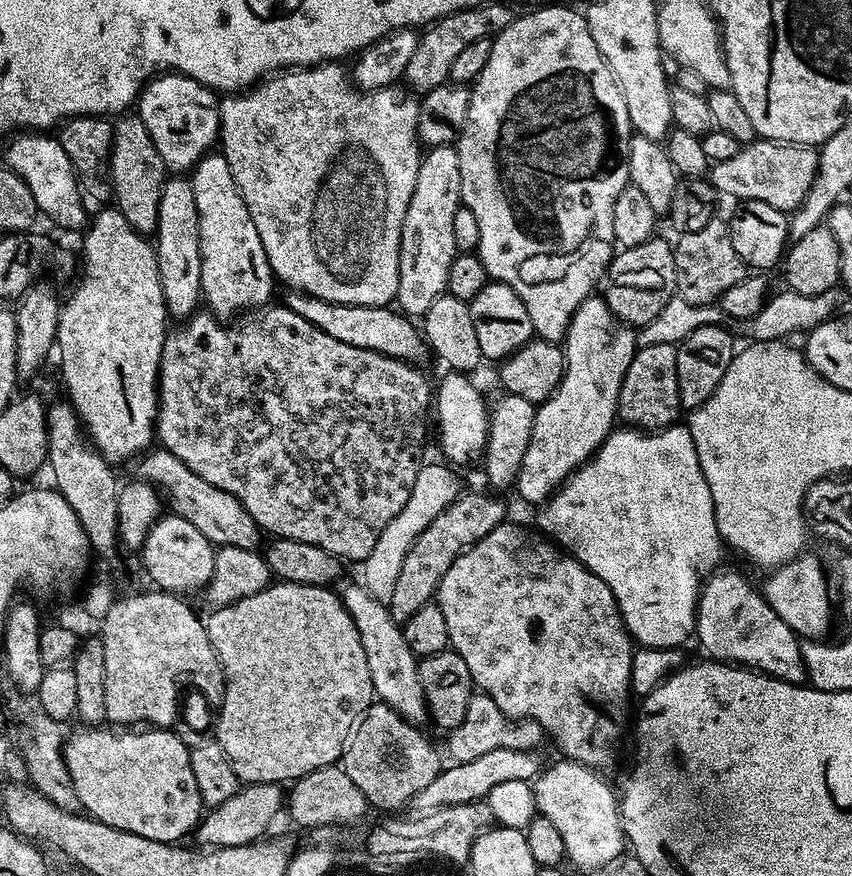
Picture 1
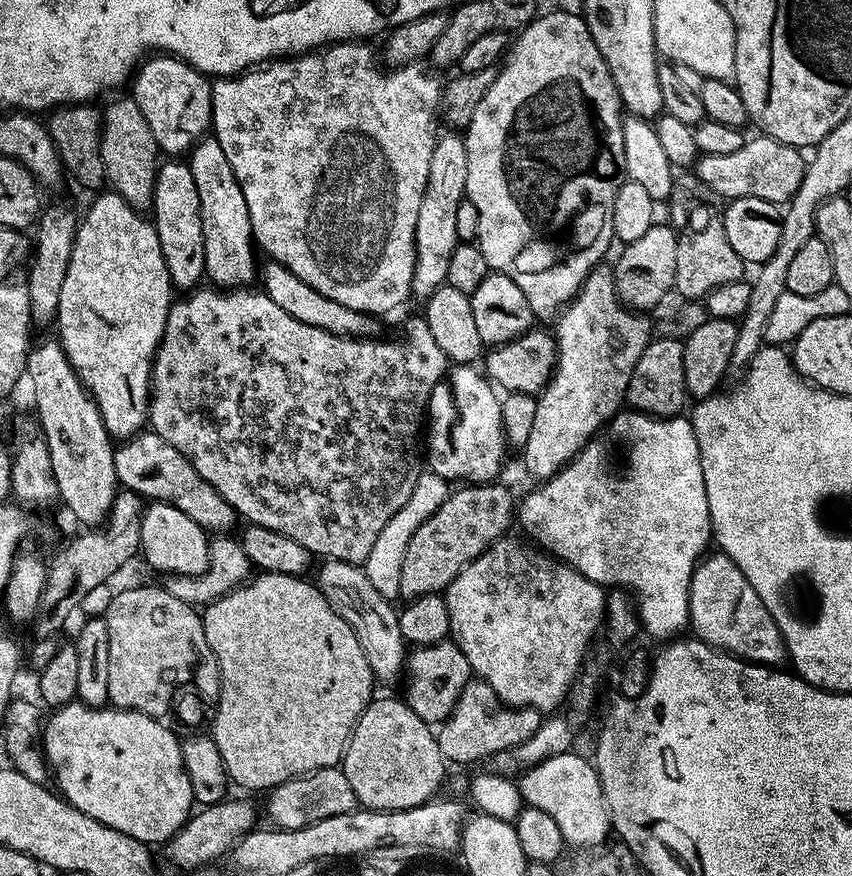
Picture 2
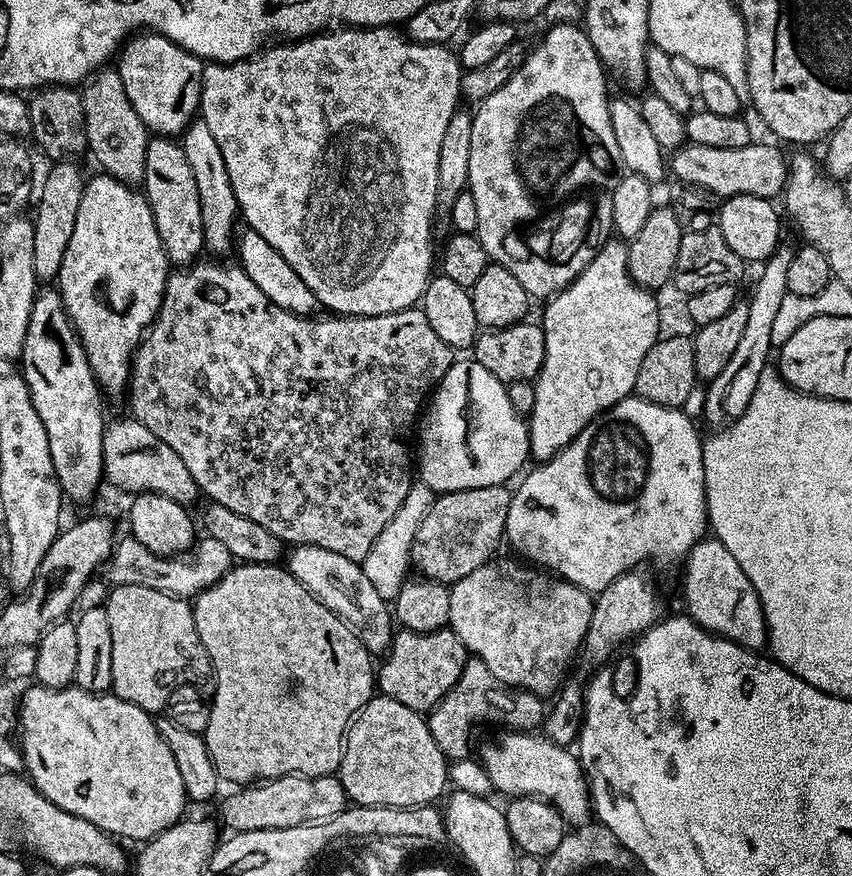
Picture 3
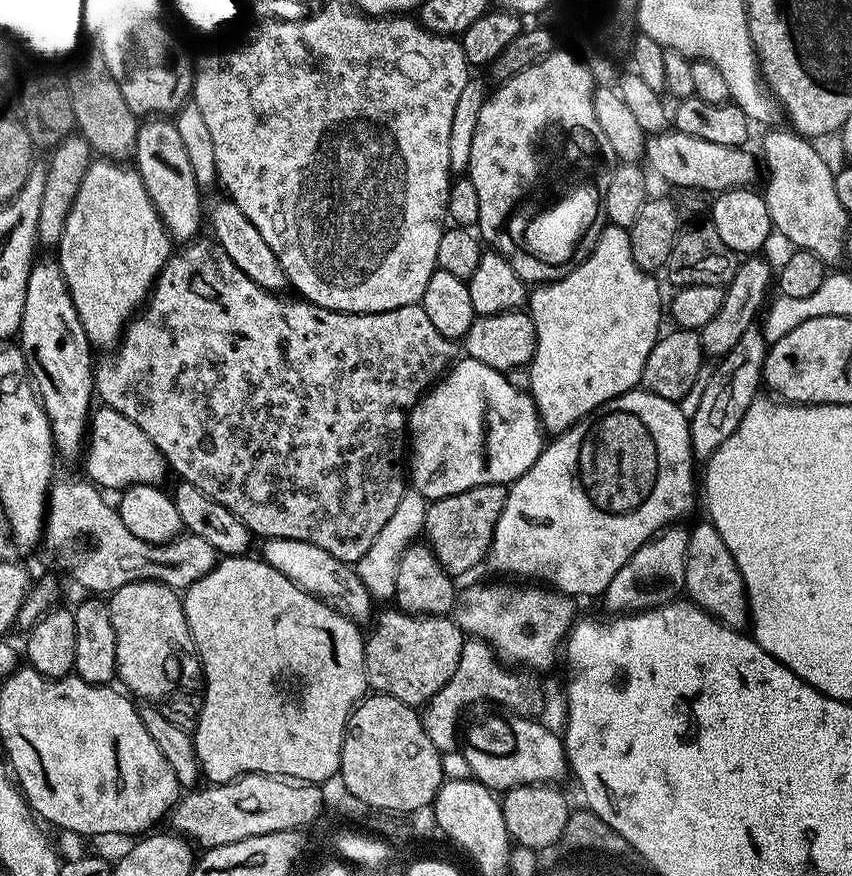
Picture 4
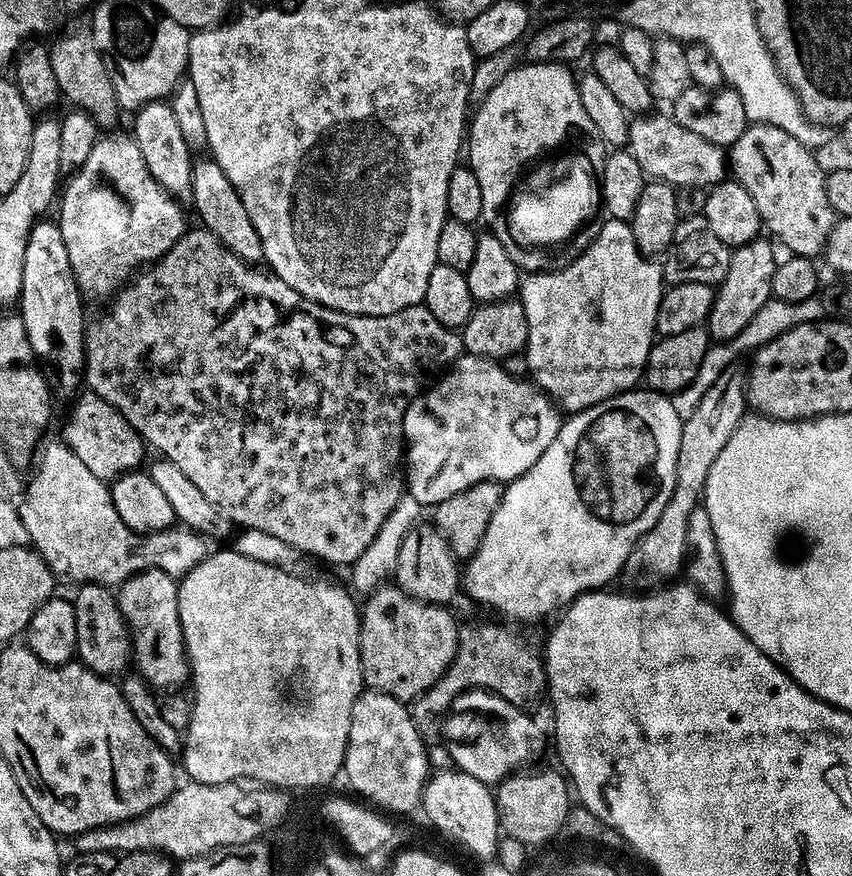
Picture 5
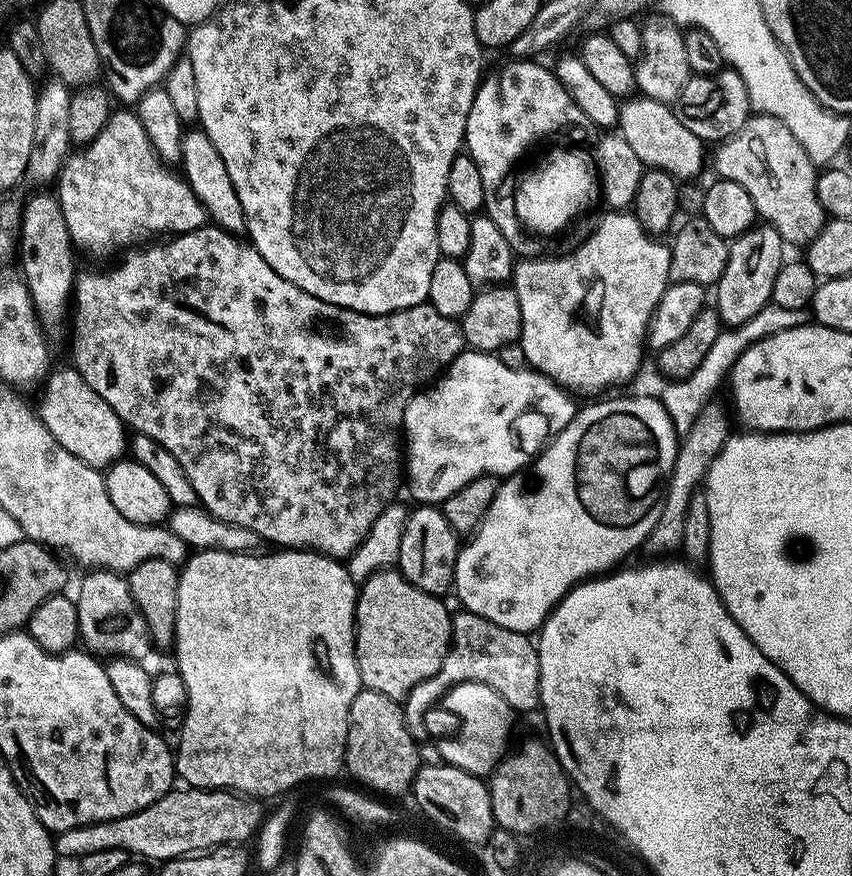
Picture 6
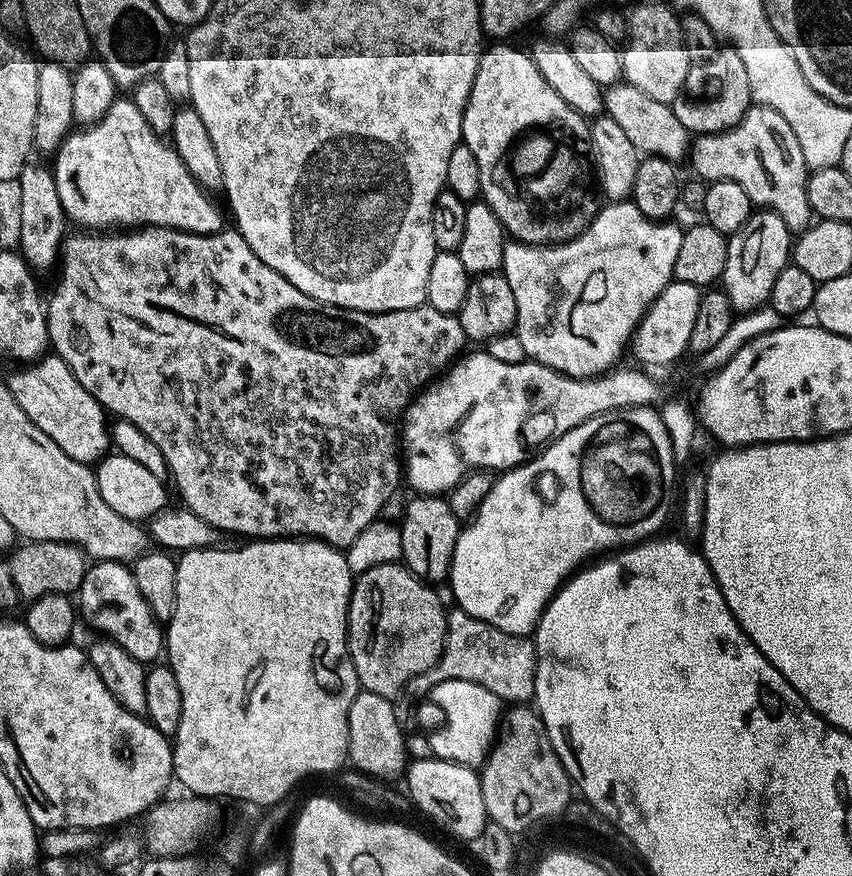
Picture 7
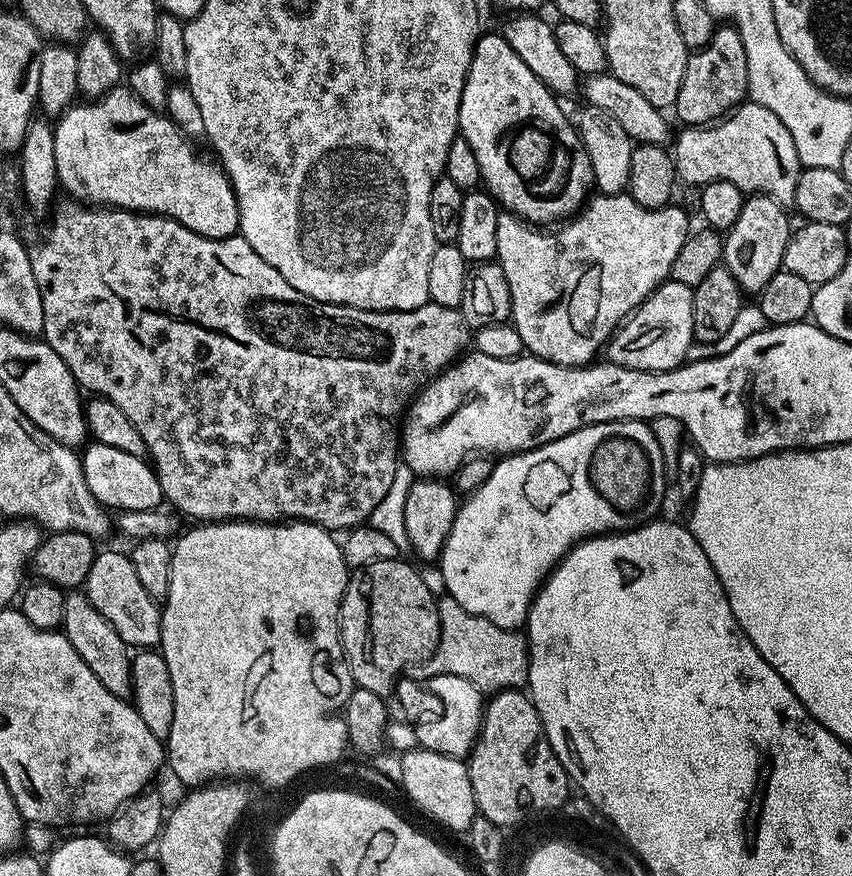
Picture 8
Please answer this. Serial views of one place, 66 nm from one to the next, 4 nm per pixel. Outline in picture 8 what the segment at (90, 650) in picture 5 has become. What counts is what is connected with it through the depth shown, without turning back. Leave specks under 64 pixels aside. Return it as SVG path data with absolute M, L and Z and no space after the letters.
M97 551L94 566L82 585L84 595L90 598L94 610L118 630L118 634L129 646L156 646L160 642L161 605L142 586L138 574L134 574L131 555L120 552Z

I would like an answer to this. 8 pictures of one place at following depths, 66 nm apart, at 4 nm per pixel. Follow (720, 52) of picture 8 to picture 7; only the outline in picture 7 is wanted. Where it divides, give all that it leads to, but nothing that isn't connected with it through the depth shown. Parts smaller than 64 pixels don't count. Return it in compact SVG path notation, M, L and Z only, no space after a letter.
M720 46L710 59L693 63L689 67L686 82L678 98L672 103L672 109L674 118L678 118L682 126L686 126L689 134L705 136L738 126L753 104L750 78L746 75L746 66L738 55L738 50L730 46Z

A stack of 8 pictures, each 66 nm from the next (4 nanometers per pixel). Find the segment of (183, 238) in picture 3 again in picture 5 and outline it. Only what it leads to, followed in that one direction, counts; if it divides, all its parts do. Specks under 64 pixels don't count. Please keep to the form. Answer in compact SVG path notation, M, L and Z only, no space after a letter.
M155 100L135 109L136 121L132 124L130 135L135 140L138 150L142 150L142 158L146 162L146 170L176 200L188 202L192 199L191 174L194 163L194 152L186 146L186 138L178 127L171 103L168 100Z

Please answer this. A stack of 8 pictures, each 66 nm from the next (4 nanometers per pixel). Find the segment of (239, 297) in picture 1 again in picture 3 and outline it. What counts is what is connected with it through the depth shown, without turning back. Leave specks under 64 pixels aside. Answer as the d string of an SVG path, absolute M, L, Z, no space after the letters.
M199 118L193 120L182 133L182 147L186 162L190 162L190 170L194 170L194 182L200 195L204 247L209 253L212 251L216 255L213 257L224 258L234 248L234 233L237 231L236 220L238 224L240 207L234 198L234 186L230 186L230 174L226 174L226 161L222 159L222 150L218 150L218 142L214 134L210 134L210 126L206 126L206 122Z

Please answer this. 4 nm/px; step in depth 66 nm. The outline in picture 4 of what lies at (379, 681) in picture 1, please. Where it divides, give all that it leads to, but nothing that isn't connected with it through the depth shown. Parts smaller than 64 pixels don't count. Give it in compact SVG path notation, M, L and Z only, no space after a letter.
M267 537L258 552L259 559L265 560L278 574L286 574L290 582L294 582L302 590L306 590L312 596L335 608L343 616L355 620L357 625L364 626L364 623L371 621L374 616L372 607L374 601L372 595L366 590L362 578L358 578L353 565L334 558L322 546L314 546L310 542L298 542L298 538L274 538Z

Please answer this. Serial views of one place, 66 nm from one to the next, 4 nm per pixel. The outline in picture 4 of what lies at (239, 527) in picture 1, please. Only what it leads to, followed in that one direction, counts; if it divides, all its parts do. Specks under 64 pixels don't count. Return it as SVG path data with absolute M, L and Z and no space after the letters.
M100 406L100 409L97 407L91 413L83 464L88 470L87 479L104 490L123 490L131 484L160 486L165 483L164 475L170 472L162 450L150 442L150 437L139 426L134 426L126 414L118 414L118 410L107 406Z

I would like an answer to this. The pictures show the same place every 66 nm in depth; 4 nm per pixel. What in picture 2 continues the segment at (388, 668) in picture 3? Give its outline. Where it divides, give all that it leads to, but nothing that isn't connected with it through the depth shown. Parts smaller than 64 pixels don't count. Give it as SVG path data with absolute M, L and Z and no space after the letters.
M451 639L431 644L425 648L413 647L406 656L406 680L408 676L408 696L406 702L422 722L429 726L439 726L456 709L458 698L474 673L466 654Z

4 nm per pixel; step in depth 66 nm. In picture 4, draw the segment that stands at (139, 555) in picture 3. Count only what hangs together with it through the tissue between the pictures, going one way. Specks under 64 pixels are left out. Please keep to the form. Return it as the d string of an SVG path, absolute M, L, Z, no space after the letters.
M57 479L51 486L50 507L47 509L47 519L44 525L43 543L49 544L54 551L72 552L76 548L76 540L92 540L89 548L84 548L72 560L72 576L85 588L88 594L111 594L130 582L139 580L157 580L177 590L186 590L198 578L210 574L210 570L218 563L218 554L210 542L191 534L181 534L175 540L165 544L151 544L142 542L142 538L134 538L130 530L122 522L119 511L104 501L105 493L97 485L87 479L60 480Z

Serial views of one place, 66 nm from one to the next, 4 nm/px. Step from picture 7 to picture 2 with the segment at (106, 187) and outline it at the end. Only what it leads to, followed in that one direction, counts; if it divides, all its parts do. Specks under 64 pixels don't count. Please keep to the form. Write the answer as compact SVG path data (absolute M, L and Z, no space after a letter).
M104 190L97 196L100 197L79 217L70 266L66 266L62 294L58 294L54 324L60 327L60 347L97 404L109 436L123 442L145 427L152 383L152 359L156 357L156 347L164 337L168 309L174 303L174 289L166 270L166 258L162 258L155 223L129 206L117 192Z

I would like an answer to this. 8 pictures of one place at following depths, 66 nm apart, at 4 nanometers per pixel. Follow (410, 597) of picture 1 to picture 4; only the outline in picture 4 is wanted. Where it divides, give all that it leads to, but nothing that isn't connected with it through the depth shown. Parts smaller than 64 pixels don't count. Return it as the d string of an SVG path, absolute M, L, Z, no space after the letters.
M483 484L429 503L423 535L428 547L449 576L461 578L460 576L466 575L471 568L487 561L496 523L507 497L508 488L505 485Z

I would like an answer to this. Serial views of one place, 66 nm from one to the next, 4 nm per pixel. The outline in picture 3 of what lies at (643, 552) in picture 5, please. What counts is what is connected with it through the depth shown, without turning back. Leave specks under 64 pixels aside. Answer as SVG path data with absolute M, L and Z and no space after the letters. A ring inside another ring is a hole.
M785 246L777 247L776 251L763 261L760 277L752 288L752 300L747 301L748 313L746 314L746 326L742 333L742 339L734 350L730 362L722 369L718 378L707 381L708 392L703 393L704 411L703 419L708 419L712 426L727 426L742 415L746 406L750 404L750 398L754 396L754 386L758 386L758 378L769 367L768 355L773 355L774 345L770 338L770 330L774 326L774 317L782 306L782 298L789 294L786 286L786 270L790 270L790 258L793 249ZM638 567L624 572L618 578L614 578L614 582L606 586L606 590L595 593L590 626L584 635L582 651L577 655L570 675L558 689L556 705L553 708L551 705L544 717L543 735L555 744L572 746L579 741L580 728L584 725L584 690L588 681L623 649L620 647L627 640L630 642L638 638L661 619L660 592L656 589L651 574L644 571L643 567Z

